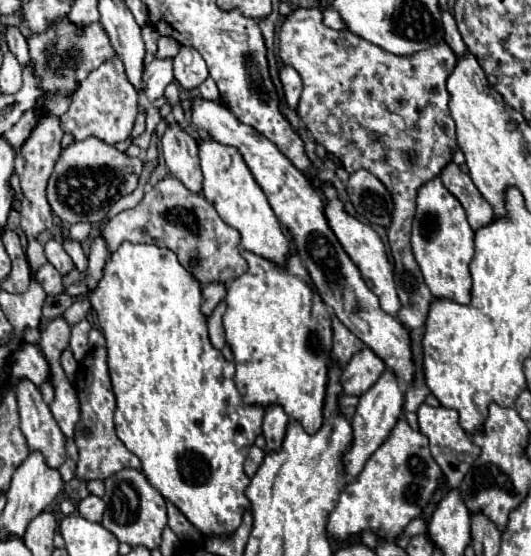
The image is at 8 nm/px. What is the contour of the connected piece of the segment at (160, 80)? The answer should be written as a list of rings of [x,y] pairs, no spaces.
[[[153,59],[143,73],[145,81],[145,95],[149,101],[163,97],[165,87],[173,81],[173,59]]]

